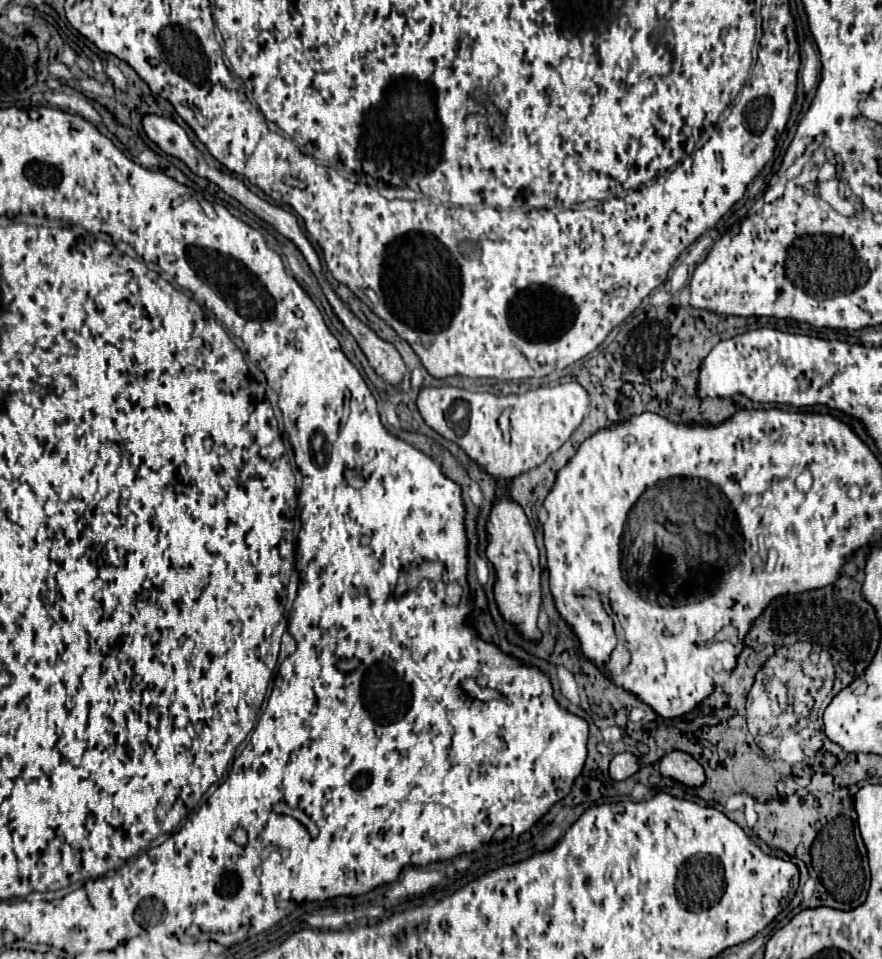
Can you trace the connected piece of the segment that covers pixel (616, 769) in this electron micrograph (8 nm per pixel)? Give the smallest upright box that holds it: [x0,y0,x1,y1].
[609,752,639,781]

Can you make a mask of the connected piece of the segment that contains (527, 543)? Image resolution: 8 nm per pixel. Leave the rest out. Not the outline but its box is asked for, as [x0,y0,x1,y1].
[485,493,541,641]

